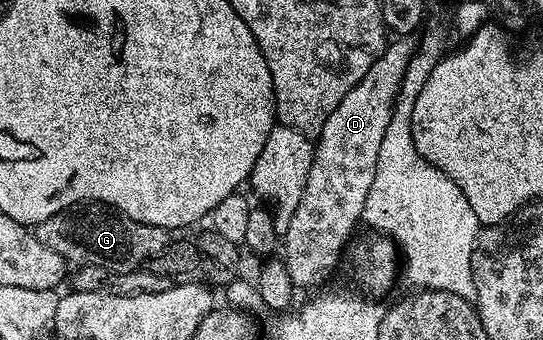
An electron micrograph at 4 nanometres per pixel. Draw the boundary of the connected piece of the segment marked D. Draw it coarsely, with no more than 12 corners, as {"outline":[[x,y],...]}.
{"outline":[[389,41],[326,116],[282,230],[318,286],[363,219],[412,55]]}

